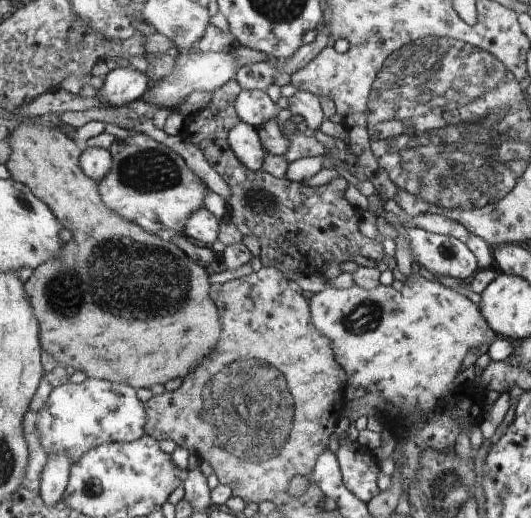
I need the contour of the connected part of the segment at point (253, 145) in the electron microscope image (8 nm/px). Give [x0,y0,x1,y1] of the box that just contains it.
[228,122,267,171]

